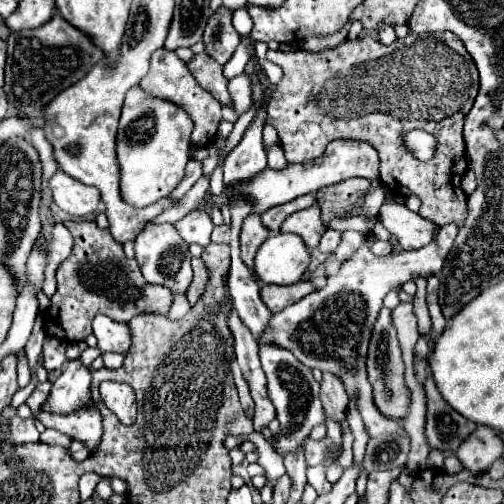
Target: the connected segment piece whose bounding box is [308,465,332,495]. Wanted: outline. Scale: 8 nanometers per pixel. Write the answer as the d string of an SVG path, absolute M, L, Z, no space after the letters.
M316 465L316 467L308 467L308 483L316 489L318 495L330 491L330 483L326 483L328 487L322 487L322 465Z

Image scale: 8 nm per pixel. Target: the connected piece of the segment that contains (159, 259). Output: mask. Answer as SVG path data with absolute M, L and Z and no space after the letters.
M162 223L162 225L150 225L146 227L138 237L136 237L136 261L140 265L140 271L144 275L144 279L148 283L156 283L156 285L164 285L168 289L172 289L172 293L176 295L176 301L172 303L172 311L170 311L170 321L180 321L188 311L190 305L186 305L188 301L184 299L184 291L188 289L188 285L192 283L192 267L190 267L190 253L188 253L188 245L180 239L180 235L176 233L174 225L170 223Z

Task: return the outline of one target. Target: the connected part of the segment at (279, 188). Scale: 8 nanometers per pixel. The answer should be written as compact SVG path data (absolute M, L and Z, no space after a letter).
M334 139L328 143L326 151L322 157L318 157L316 161L310 163L288 163L284 169L270 169L266 167L266 171L260 171L258 175L254 175L254 179L250 179L250 183L236 183L234 187L226 187L222 191L222 195L212 195L212 207L222 209L226 205L230 205L230 199L250 199L250 203L254 203L252 213L262 215L264 211L268 211L270 207L288 203L300 195L306 193L316 193L322 187L352 179L352 177L366 177L366 179L378 179L378 153L372 145L364 143L364 141L352 141L352 139Z

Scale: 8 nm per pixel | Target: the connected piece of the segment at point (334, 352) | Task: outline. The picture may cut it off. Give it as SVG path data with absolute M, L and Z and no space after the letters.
M454 223L444 225L438 233L438 239L430 245L420 247L418 251L402 251L400 255L390 253L386 257L372 255L369 243L365 240L364 245L356 251L356 255L342 263L336 275L328 277L324 289L318 289L300 299L298 303L288 305L280 313L274 313L270 325L264 331L262 339L266 343L276 343L284 349L290 349L298 361L306 363L306 367L320 369L320 343L324 343L324 325L320 329L320 321L324 323L326 319L326 371L342 379L348 397L354 399L358 405L358 411L364 419L370 437L402 431L396 421L386 419L386 415L382 415L378 407L374 407L374 393L370 391L370 381L366 379L366 347L370 343L374 319L378 319L378 311L382 309L382 299L390 289L406 281L414 281L416 277L428 279L430 275L438 275L442 271L446 255L450 253L456 233L458 229Z

